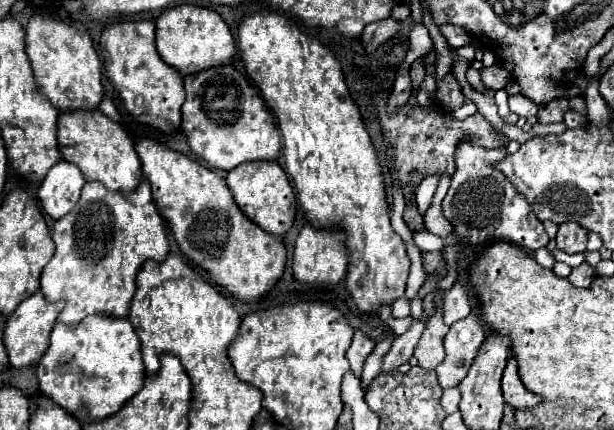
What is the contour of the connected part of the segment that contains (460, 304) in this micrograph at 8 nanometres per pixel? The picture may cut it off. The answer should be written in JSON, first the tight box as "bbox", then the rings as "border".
{"bbox":[443,282,471,326],"border":[[[455,282],[453,288],[445,290],[443,294],[445,294],[443,322],[447,326],[451,326],[457,320],[463,320],[471,312],[471,306],[469,306],[469,300],[467,300],[467,292],[465,292],[465,288],[459,282]]]}

